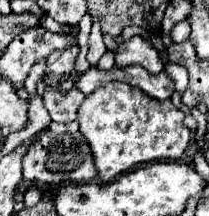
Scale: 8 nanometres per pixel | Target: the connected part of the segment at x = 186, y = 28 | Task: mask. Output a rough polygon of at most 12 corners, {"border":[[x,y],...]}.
{"border":[[187,20],[177,23],[169,36],[174,43],[189,38],[191,32]]}

